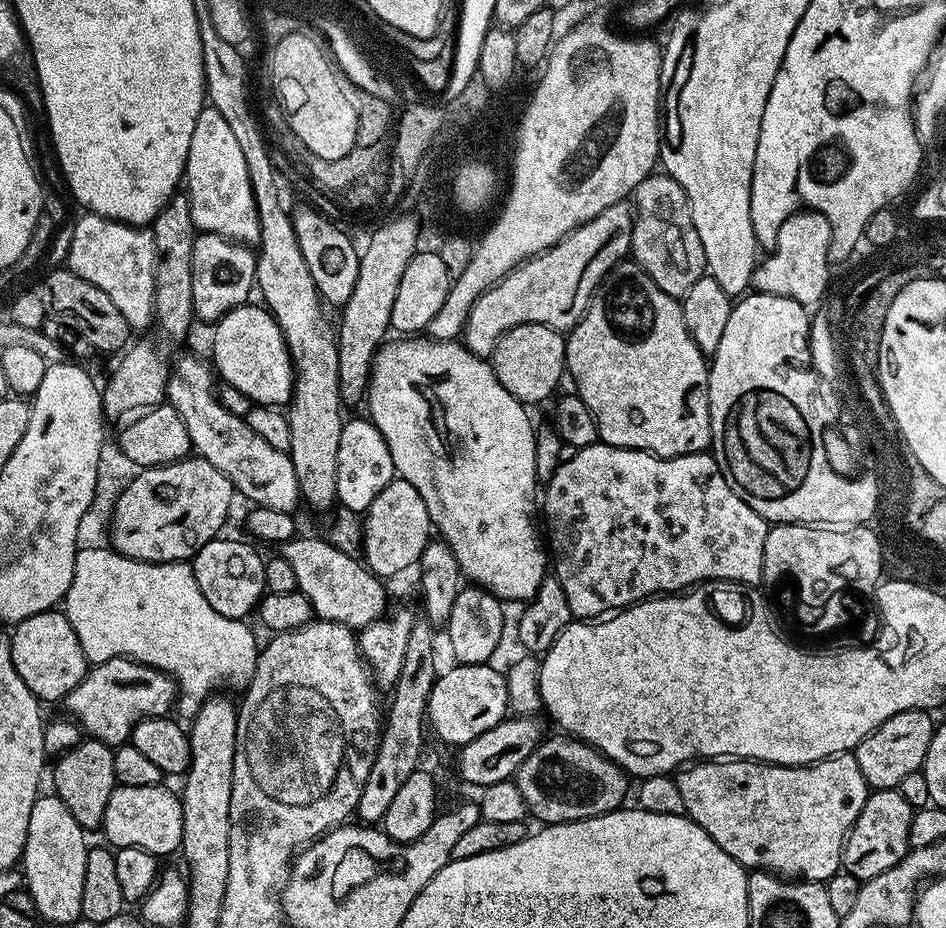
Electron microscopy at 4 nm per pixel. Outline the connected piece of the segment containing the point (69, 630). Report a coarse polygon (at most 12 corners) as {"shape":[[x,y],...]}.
{"shape":[[63,611],[11,629],[14,670],[41,702],[90,667]]}

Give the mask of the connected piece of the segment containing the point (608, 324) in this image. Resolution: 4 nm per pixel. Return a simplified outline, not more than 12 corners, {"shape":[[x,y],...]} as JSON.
{"shape":[[634,262],[604,277],[564,363],[598,437],[712,442],[709,361]]}

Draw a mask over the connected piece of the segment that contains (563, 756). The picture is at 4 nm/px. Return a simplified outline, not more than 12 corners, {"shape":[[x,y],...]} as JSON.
{"shape":[[567,734],[541,739],[515,782],[541,825],[615,812],[630,777]]}

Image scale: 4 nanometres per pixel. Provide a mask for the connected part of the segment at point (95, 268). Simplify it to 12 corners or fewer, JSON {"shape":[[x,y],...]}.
{"shape":[[84,214],[67,267],[118,306],[153,323],[151,231]]}

